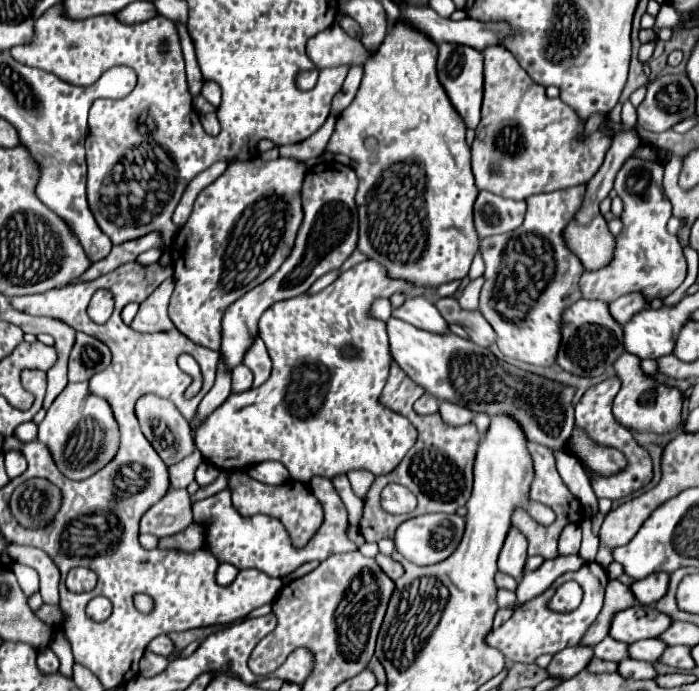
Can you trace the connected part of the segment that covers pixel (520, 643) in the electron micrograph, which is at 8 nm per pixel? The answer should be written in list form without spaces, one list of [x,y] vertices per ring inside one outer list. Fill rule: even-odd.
[[[584,563],[578,571],[572,573],[564,573],[560,575],[542,595],[538,595],[536,599],[530,599],[528,603],[522,603],[518,607],[518,611],[498,629],[492,629],[486,635],[486,643],[490,647],[496,647],[504,653],[508,663],[534,663],[536,657],[544,655],[544,653],[558,653],[566,647],[578,645],[582,635],[586,633],[586,629],[596,621],[602,605],[604,605],[604,587],[608,583],[608,575],[604,571],[604,567],[600,567],[598,563]],[[564,581],[578,581],[580,587],[584,589],[584,599],[582,605],[570,613],[554,613],[546,607],[546,603],[550,601],[550,597],[554,595],[554,591],[558,589],[558,585],[562,585]]]

